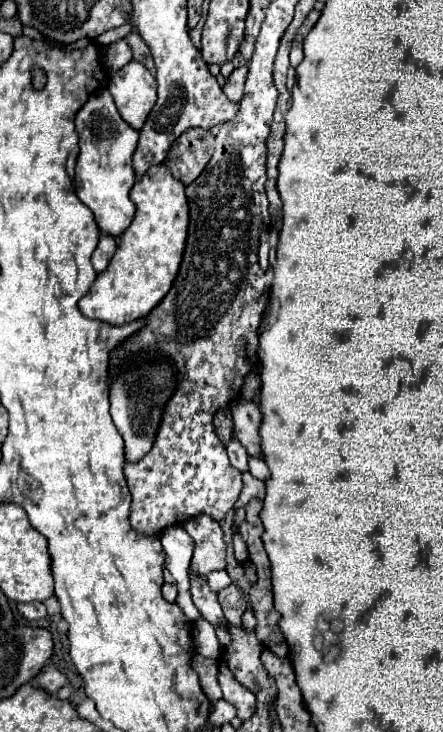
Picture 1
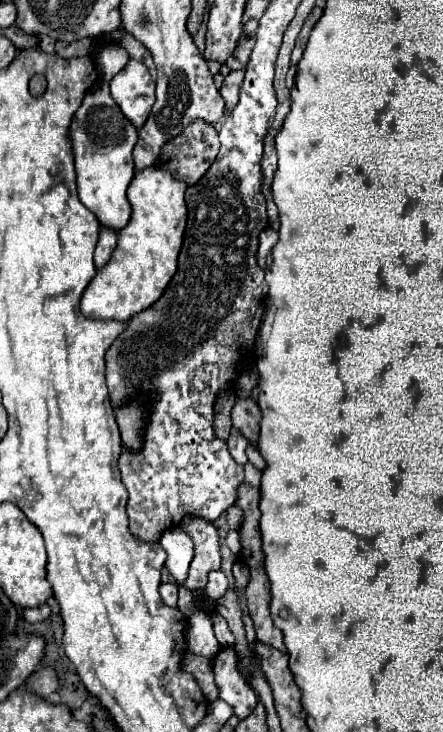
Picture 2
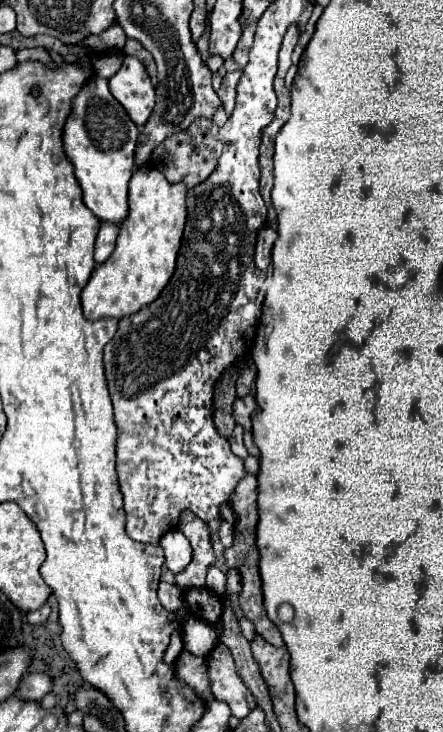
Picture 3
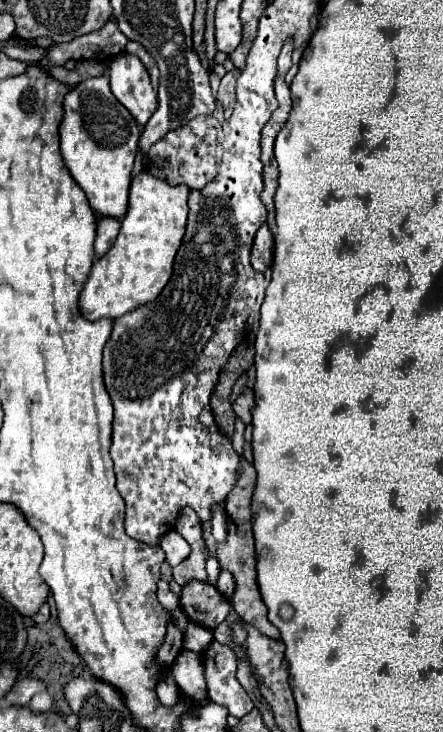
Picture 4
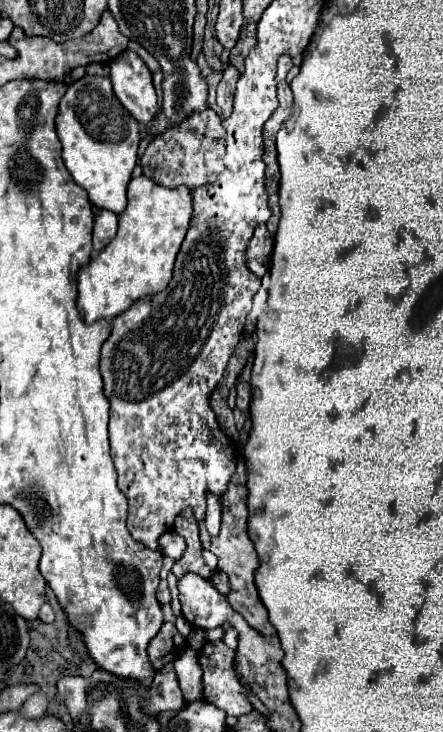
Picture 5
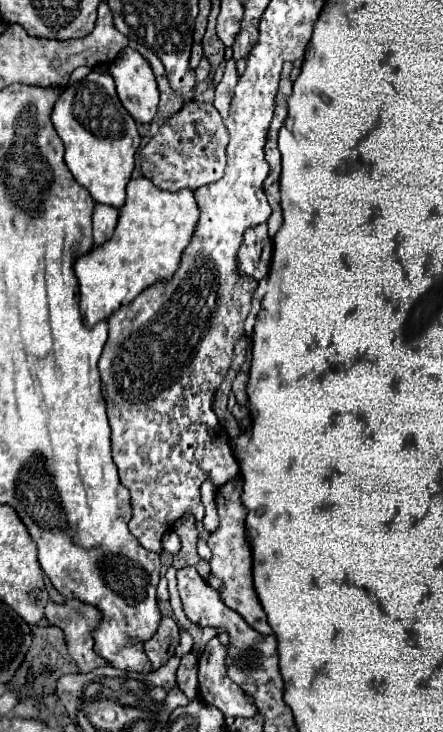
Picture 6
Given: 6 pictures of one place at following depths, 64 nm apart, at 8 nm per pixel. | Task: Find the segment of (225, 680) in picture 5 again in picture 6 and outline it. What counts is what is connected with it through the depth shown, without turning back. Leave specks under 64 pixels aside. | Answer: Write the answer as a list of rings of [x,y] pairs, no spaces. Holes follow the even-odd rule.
[[[212,638],[198,660],[198,698],[216,706],[224,716],[256,716],[258,710],[252,700],[226,676],[224,656],[226,646],[218,638]]]

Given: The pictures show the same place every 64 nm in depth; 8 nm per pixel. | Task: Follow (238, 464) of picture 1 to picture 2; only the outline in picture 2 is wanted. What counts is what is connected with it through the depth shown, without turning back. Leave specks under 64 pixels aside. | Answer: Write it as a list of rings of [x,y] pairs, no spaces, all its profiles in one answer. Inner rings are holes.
[[[232,430],[230,438],[226,440],[228,442],[228,448],[230,448],[230,454],[232,458],[238,462],[238,464],[246,464],[246,446],[248,446],[248,440],[238,432],[238,430]]]

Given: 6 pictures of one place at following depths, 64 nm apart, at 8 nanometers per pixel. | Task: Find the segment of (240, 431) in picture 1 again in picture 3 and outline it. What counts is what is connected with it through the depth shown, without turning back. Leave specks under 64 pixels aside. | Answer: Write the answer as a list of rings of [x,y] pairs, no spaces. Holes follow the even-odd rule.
[[[252,394],[244,396],[244,398],[236,398],[234,402],[234,420],[244,426],[246,430],[252,428],[252,412],[256,410],[256,400]]]

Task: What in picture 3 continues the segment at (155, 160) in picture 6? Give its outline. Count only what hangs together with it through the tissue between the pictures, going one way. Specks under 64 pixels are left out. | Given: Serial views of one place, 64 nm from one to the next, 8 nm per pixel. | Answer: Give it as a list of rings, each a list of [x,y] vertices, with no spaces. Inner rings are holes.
[[[196,118],[186,130],[180,130],[158,144],[146,166],[162,172],[168,182],[184,182],[188,188],[194,188],[202,184],[218,166],[218,158],[222,154],[218,130],[220,128],[210,118]]]

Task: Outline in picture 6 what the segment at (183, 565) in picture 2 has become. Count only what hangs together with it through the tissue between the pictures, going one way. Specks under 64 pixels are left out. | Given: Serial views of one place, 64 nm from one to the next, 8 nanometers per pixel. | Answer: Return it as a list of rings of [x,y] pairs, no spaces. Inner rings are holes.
[[[168,530],[166,534],[164,534],[164,538],[162,538],[162,546],[164,546],[164,550],[172,550],[172,554],[174,554],[174,550],[178,550],[180,548],[180,538],[176,536],[176,532],[174,530]]]

